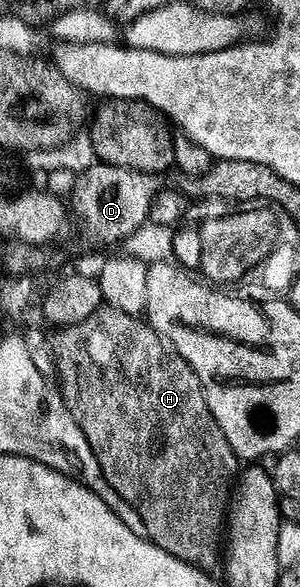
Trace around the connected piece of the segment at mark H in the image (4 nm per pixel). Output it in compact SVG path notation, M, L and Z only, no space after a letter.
M112 308L98 310L95 316L91 316L91 320L78 326L66 326L58 329L51 339L54 364L57 366L55 378L59 383L61 397L64 398L75 424L79 424L79 428L83 428L83 436L87 436L87 444L91 444L91 452L95 452L95 456L99 460L99 468L103 472L107 484L111 484L111 488L115 488L115 492L119 492L119 496L123 496L123 500L127 500L127 504L131 504L131 508L135 508L135 512L139 512L139 516L143 516L143 524L147 524L149 541L154 542L159 548L163 548L163 552L183 560L197 570L216 571L216 566L218 569L223 562L223 539L227 534L230 498L233 497L235 483L239 477L239 467L237 468L239 459L231 448L231 444L227 444L227 436L223 436L217 421L211 416L209 405L205 399L205 389L201 386L199 376L195 376L195 372L166 345L161 335L157 334L152 326L130 314L123 314Z

